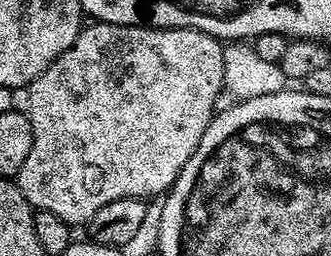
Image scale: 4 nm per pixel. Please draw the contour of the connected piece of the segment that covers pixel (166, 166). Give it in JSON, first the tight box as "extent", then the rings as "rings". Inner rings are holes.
{"extent":[16,21,224,227],"rings":[[[107,21],[90,23],[79,33],[76,43],[68,47],[47,69],[45,69],[28,87],[30,93],[30,109],[28,116],[32,123],[32,151],[28,151],[28,159],[24,159],[24,167],[20,167],[16,184],[18,190],[28,199],[35,210],[52,211],[52,215],[60,215],[71,227],[85,226],[100,207],[125,197],[151,199],[165,194],[180,175],[184,163],[192,159],[200,139],[204,139],[204,131],[214,118],[216,99],[224,92],[224,55],[223,42],[217,37],[208,35],[199,29],[156,29],[153,25],[113,25]]]}

